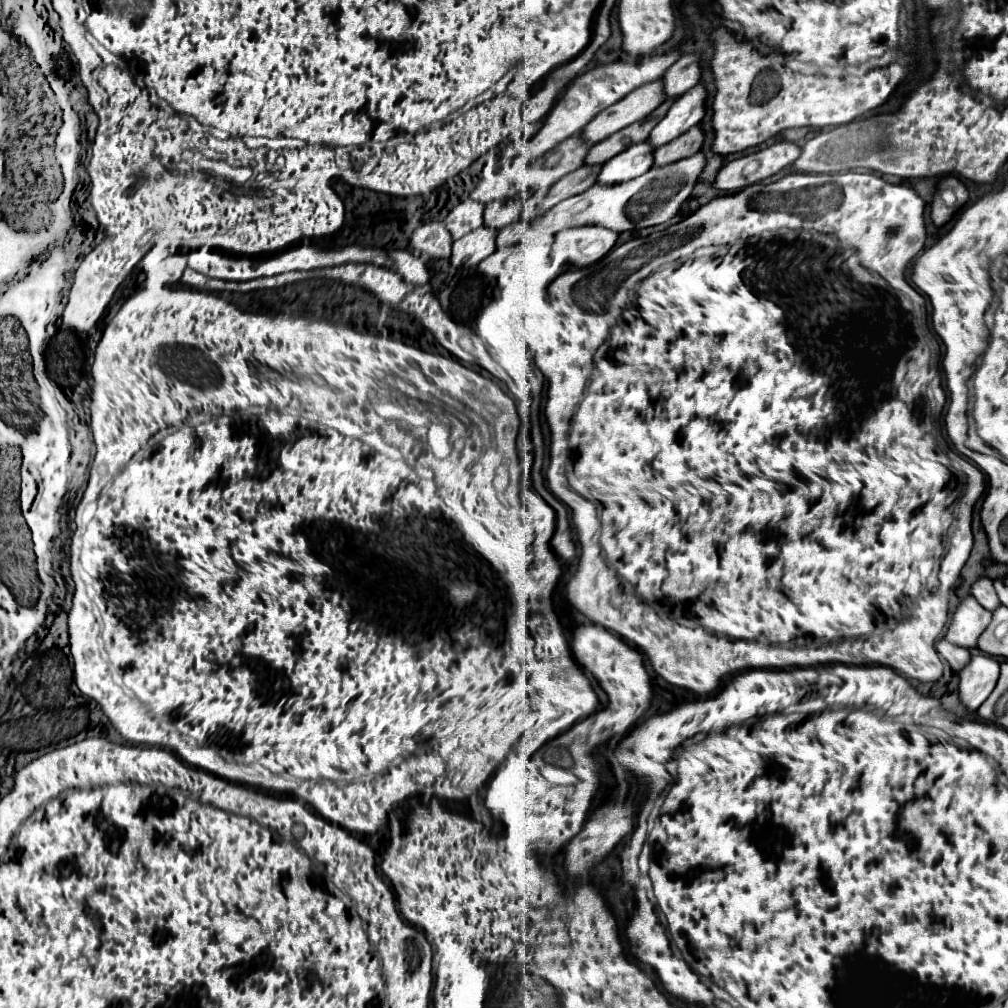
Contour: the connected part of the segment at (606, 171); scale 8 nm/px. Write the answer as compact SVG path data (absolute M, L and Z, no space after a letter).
M644 143L632 145L632 149L626 149L624 153L618 153L616 157L612 157L612 161L608 161L600 169L600 173L596 177L596 183L598 185L626 183L626 181L632 181L632 179L640 177L650 167L652 167L652 153L648 153L648 149L644 149Z

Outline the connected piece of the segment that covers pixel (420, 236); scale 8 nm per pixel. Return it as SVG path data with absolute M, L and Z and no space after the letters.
M428 223L412 233L410 245L418 255L424 255L426 259L448 259L452 237L446 231L444 223Z

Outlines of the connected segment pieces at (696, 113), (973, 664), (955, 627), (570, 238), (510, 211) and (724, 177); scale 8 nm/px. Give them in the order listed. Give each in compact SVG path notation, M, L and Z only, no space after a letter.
M698 83L688 93L678 97L672 103L672 107L668 109L666 117L652 129L646 143L652 149L658 149L658 147L670 143L672 139L680 137L682 133L686 133L692 125L700 123L700 119L706 113L704 111L704 99L706 99L706 89L702 83Z
M974 655L970 663L960 671L958 695L960 703L976 711L992 693L1000 673L1000 663L988 655Z
M968 595L952 615L952 623L946 631L946 641L964 649L974 649L978 637L984 633L990 621L992 613L988 613L972 595Z
M566 229L556 235L556 241L550 249L550 257L558 265L590 267L614 247L616 239L618 235L610 229Z
M518 199L494 201L488 203L484 209L484 225L494 231L500 231L502 227L518 221L520 213L522 213L522 203Z
M780 141L752 155L742 155L720 169L720 173L716 175L716 183L712 187L718 191L736 193L776 175L778 171L788 167L798 155L800 147L790 141Z

